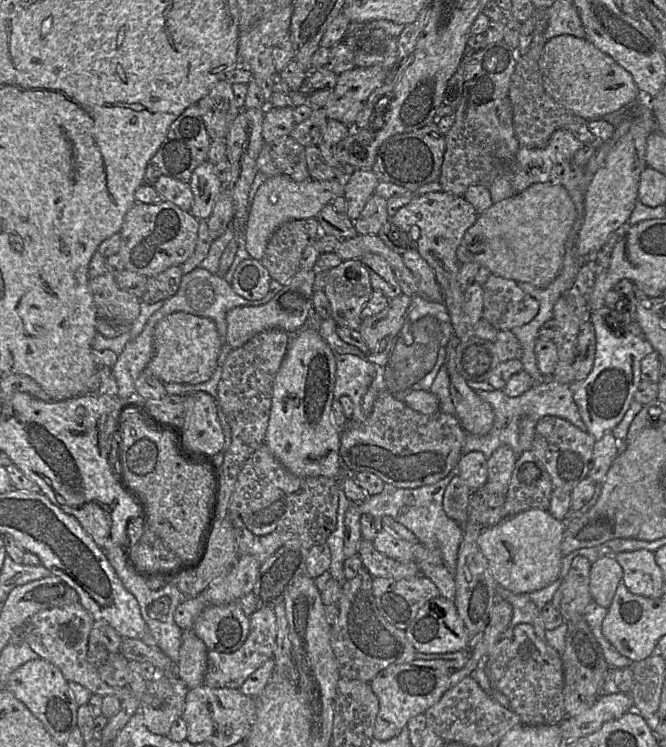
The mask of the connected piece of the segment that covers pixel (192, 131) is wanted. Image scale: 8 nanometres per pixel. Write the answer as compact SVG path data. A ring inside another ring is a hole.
M192 104L169 127L165 139L147 164L143 184L153 185L160 176L189 183L193 171L208 161L210 143L211 137L206 130L200 108L197 104Z

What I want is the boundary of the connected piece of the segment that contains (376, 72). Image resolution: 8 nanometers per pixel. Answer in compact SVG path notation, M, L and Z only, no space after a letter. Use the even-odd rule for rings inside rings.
M374 65L354 67L339 74L332 96L324 106L327 118L353 125L361 118L370 94L383 84L387 72L387 69Z

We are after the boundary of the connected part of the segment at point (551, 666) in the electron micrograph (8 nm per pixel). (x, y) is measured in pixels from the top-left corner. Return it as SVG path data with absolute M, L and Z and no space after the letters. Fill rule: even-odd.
M532 624L513 628L513 638L502 637L486 656L490 681L504 694L525 725L560 725L567 717L564 706L564 670L561 653L539 638Z

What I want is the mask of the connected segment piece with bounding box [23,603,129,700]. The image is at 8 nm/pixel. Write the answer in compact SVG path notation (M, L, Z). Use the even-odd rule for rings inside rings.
M79 603L54 607L35 613L23 627L23 641L42 659L55 665L67 681L87 688L91 694L114 695L120 700L129 695L129 688L106 684L99 676L98 667L88 660L88 641L94 620Z

